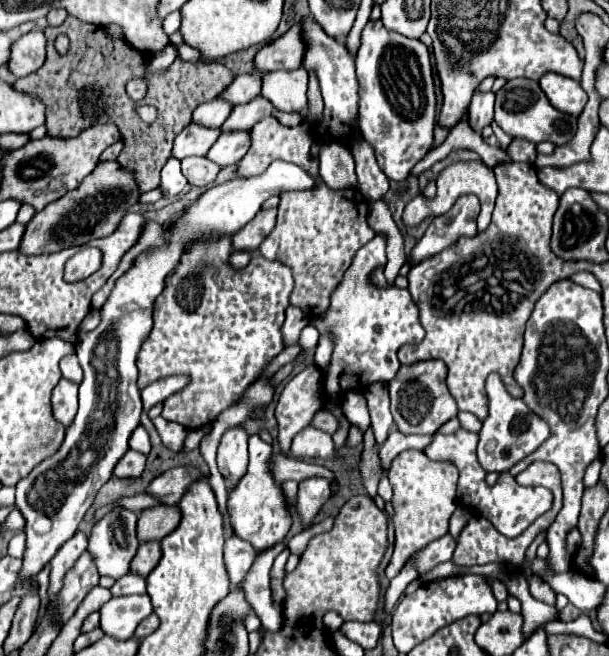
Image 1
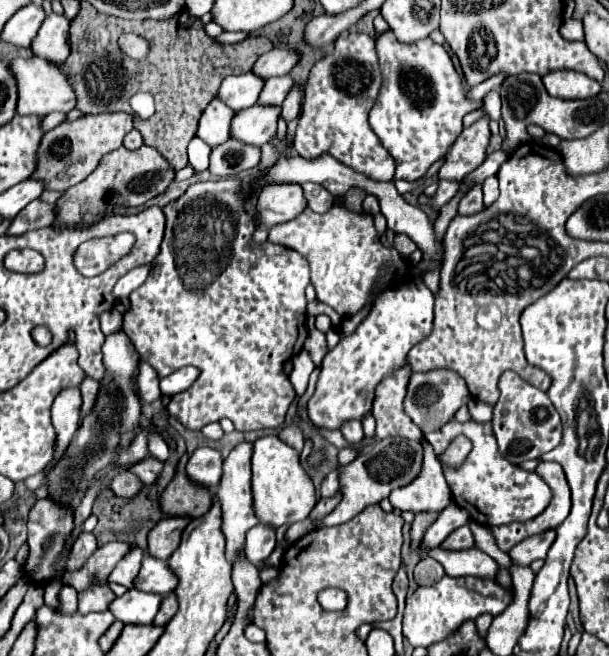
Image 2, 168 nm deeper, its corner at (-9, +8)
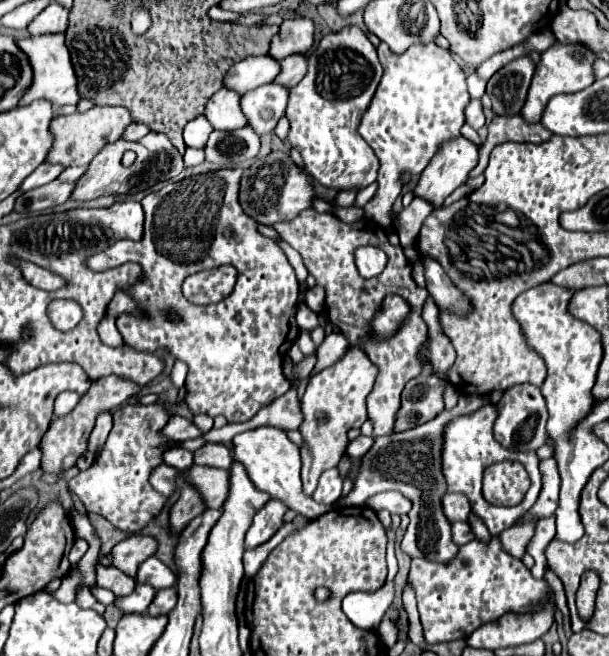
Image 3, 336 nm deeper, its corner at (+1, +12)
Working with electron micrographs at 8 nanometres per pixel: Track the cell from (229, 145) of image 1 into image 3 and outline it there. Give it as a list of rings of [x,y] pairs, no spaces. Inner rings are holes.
[[[266,84],[246,92],[240,100],[240,108],[248,120],[248,126],[258,136],[262,136],[276,128],[278,120],[284,116],[286,100],[288,88],[278,84]]]

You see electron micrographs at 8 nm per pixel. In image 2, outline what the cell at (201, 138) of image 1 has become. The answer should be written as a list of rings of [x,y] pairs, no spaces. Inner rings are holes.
[[[214,98],[202,114],[196,136],[202,136],[202,140],[208,140],[212,148],[222,144],[222,140],[230,138],[230,122],[234,114],[236,112],[230,106],[226,106],[220,98]]]

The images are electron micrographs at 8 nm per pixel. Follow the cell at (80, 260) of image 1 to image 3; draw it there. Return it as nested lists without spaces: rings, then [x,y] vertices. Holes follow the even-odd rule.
[[[224,168],[200,176],[190,176],[180,182],[172,182],[158,192],[142,198],[146,212],[144,236],[138,242],[116,240],[106,250],[90,256],[86,260],[88,268],[114,268],[124,262],[138,262],[142,266],[142,276],[132,288],[126,290],[142,310],[142,316],[120,314],[116,326],[124,342],[140,352],[154,354],[160,348],[166,348],[176,360],[188,364],[186,376],[186,396],[184,402],[192,414],[208,416],[226,416],[228,422],[248,422],[260,408],[268,406],[274,398],[282,396],[290,384],[282,374],[284,348],[298,340],[300,328],[296,324],[296,306],[298,306],[298,280],[288,258],[280,246],[262,236],[256,228],[256,222],[244,214],[238,202],[242,168]],[[222,264],[232,264],[238,270],[238,280],[234,292],[218,304],[194,306],[182,294],[182,282],[206,268],[218,268]]]

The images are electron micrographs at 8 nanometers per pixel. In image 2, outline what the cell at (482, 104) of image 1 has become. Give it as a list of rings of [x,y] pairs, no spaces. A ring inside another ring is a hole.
[[[486,116],[462,130],[462,134],[446,152],[444,164],[438,170],[440,180],[462,182],[470,172],[474,172],[486,160],[486,148],[490,142],[488,120],[490,118]]]

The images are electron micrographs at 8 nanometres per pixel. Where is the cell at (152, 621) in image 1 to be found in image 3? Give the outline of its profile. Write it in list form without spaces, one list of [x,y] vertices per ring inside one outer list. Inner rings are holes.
[[[164,588],[164,590],[158,590],[150,608],[148,608],[148,614],[150,616],[160,616],[160,614],[168,614],[174,606],[176,606],[176,600],[178,600],[178,594],[176,594],[176,588]]]

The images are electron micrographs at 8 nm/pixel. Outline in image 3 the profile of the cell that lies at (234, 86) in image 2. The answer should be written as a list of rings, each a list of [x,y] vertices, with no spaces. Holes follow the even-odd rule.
[[[248,56],[234,64],[224,76],[224,88],[246,94],[262,84],[272,82],[280,72],[278,60],[270,56]]]

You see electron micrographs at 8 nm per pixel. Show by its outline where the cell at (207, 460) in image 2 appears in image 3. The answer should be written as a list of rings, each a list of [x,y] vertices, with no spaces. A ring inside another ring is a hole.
[[[204,444],[200,450],[194,452],[194,464],[200,466],[216,466],[216,468],[228,468],[232,464],[232,456],[228,446],[224,444]]]

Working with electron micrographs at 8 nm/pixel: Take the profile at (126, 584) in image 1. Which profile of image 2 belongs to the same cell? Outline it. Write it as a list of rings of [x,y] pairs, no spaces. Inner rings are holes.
[[[144,556],[142,568],[138,572],[138,584],[136,584],[138,590],[168,596],[170,592],[176,590],[176,586],[178,586],[178,578],[170,570],[168,562],[152,558],[152,556]]]

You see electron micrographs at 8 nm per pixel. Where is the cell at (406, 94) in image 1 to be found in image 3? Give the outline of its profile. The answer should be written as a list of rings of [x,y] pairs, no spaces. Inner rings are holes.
[[[384,42],[378,46],[378,58],[384,76],[378,90],[362,116],[360,136],[370,144],[380,160],[378,192],[364,206],[366,218],[382,228],[390,228],[390,210],[402,192],[404,174],[420,174],[444,140],[460,134],[466,122],[464,108],[470,104],[466,74],[454,62],[448,50],[432,44],[412,44],[408,52],[394,54]]]

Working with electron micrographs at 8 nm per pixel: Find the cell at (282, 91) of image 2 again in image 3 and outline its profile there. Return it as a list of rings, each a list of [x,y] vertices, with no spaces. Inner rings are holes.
[[[294,54],[280,60],[280,76],[276,76],[274,82],[284,88],[292,88],[304,78],[304,74],[306,74],[306,60],[302,54]]]

